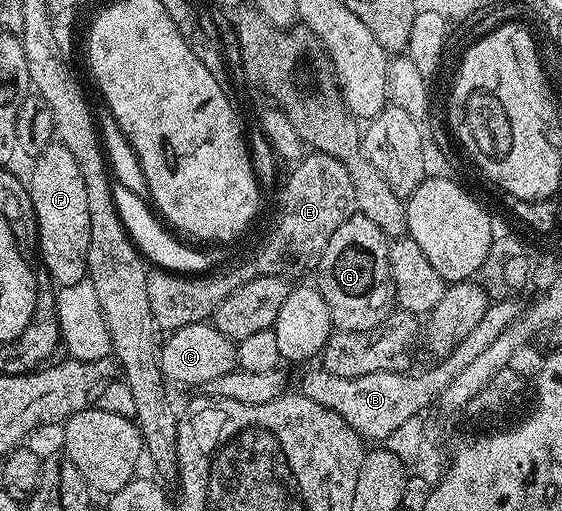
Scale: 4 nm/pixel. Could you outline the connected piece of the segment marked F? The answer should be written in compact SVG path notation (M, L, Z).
M57 141L45 147L35 163L28 186L36 209L41 266L58 287L76 285L76 281L87 278L89 219L84 179L72 153Z

